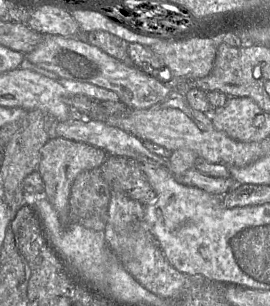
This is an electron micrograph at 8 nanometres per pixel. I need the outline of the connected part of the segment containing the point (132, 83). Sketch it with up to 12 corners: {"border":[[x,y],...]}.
{"border":[[44,35],[25,55],[61,78],[147,109],[171,88],[77,37]]}

